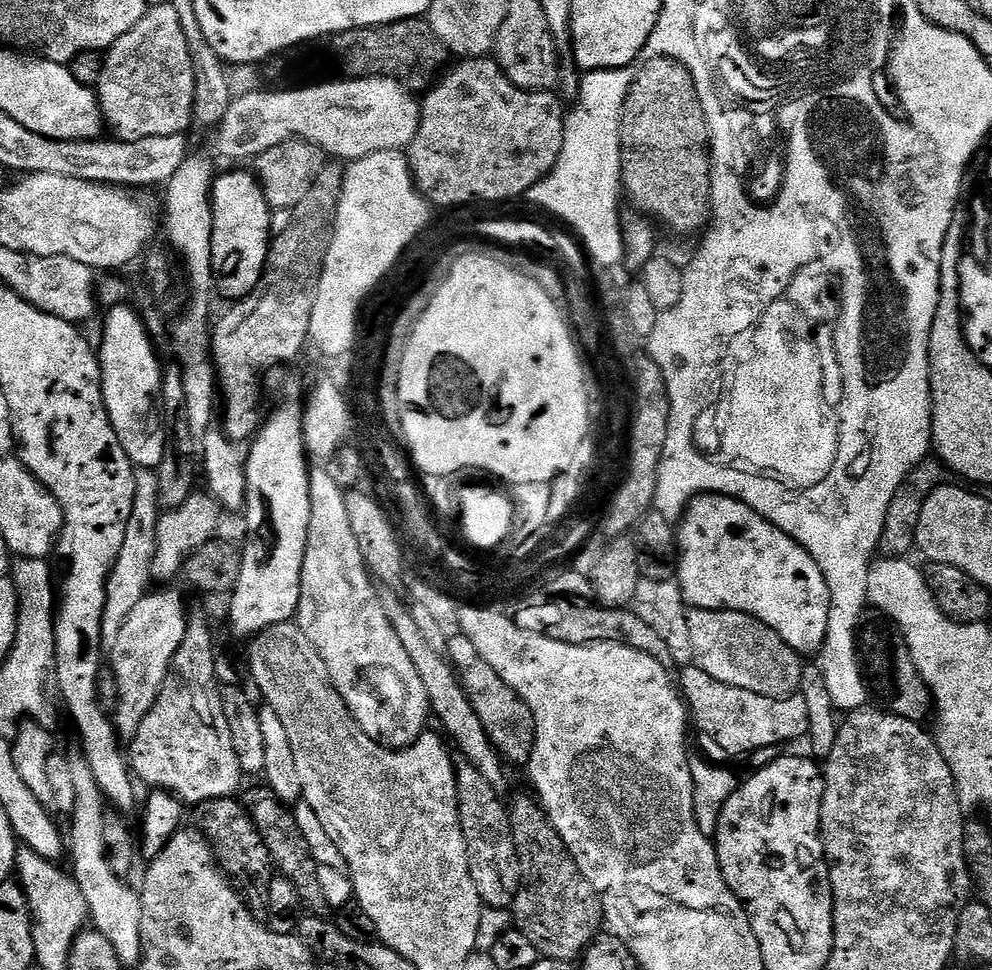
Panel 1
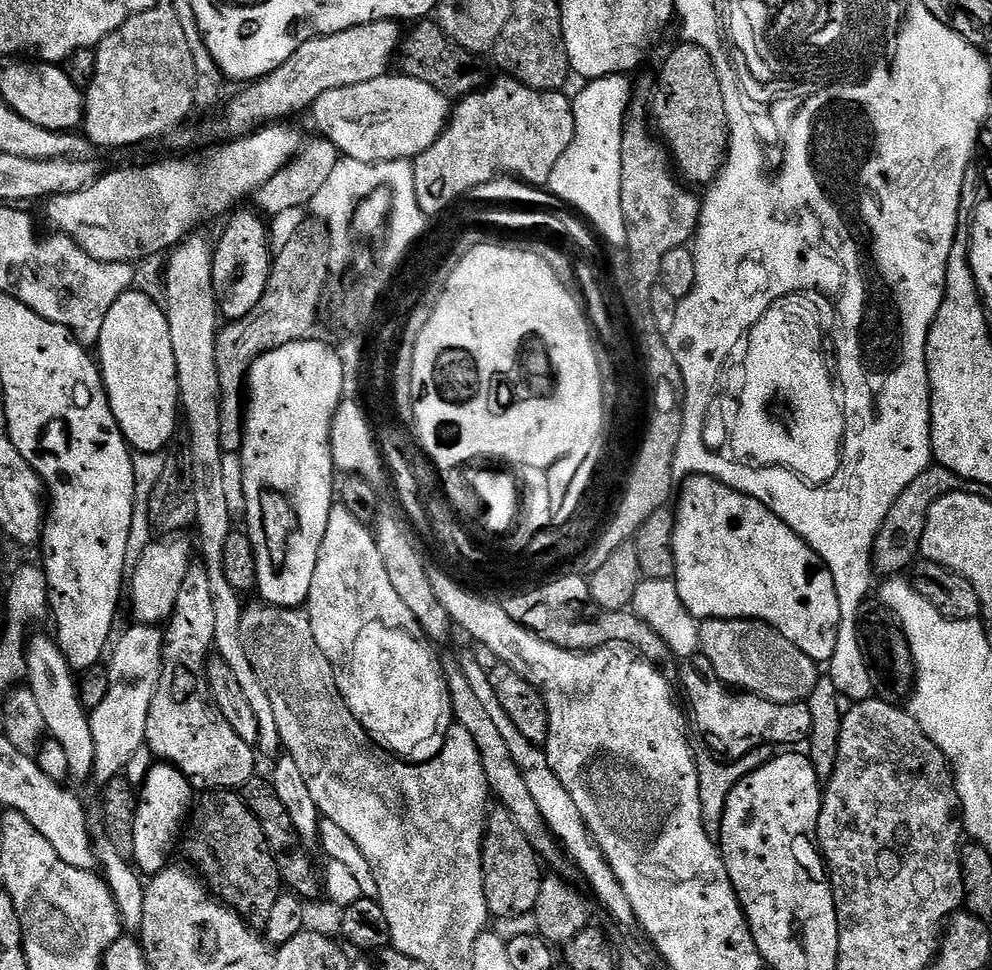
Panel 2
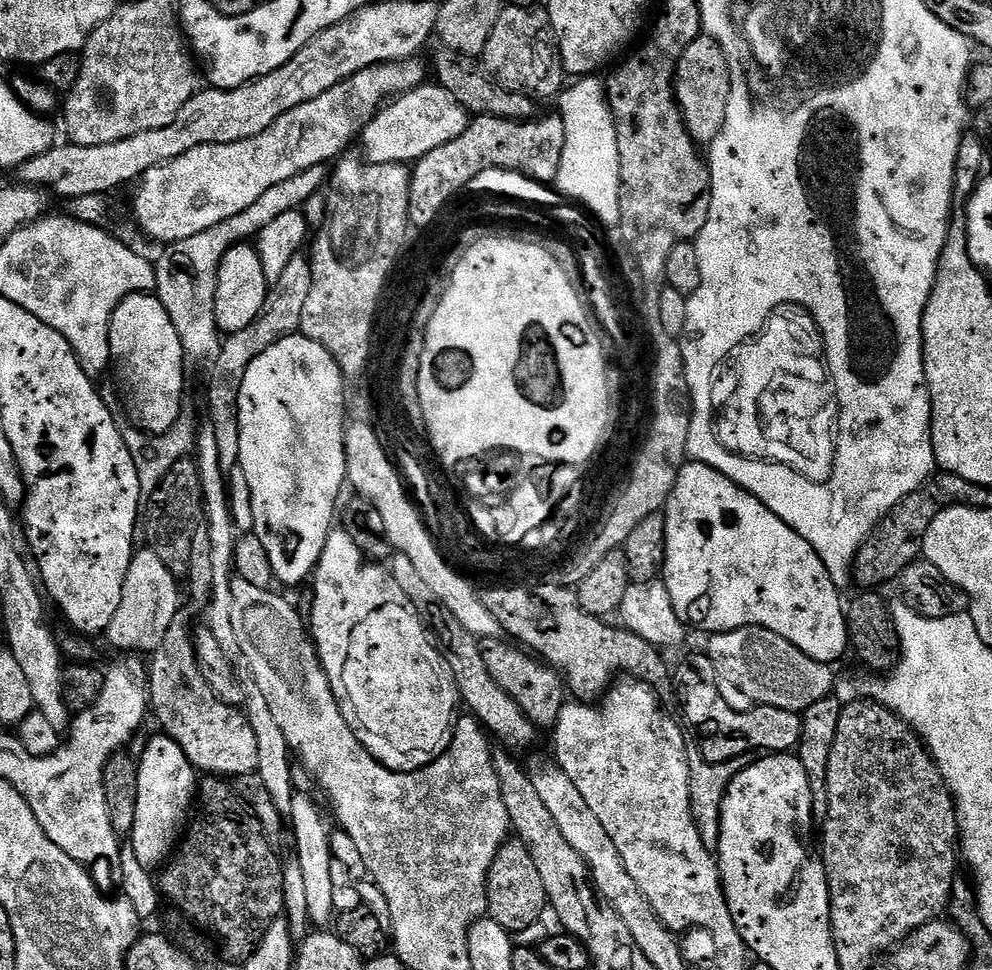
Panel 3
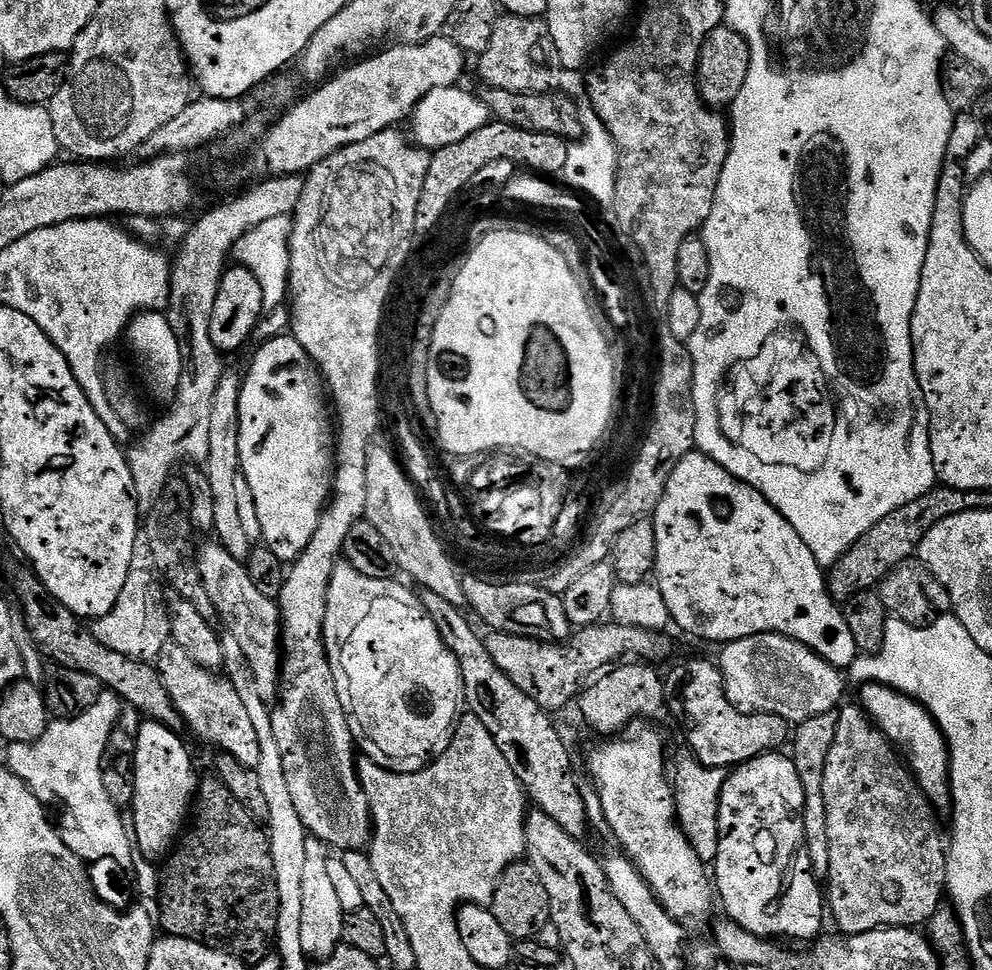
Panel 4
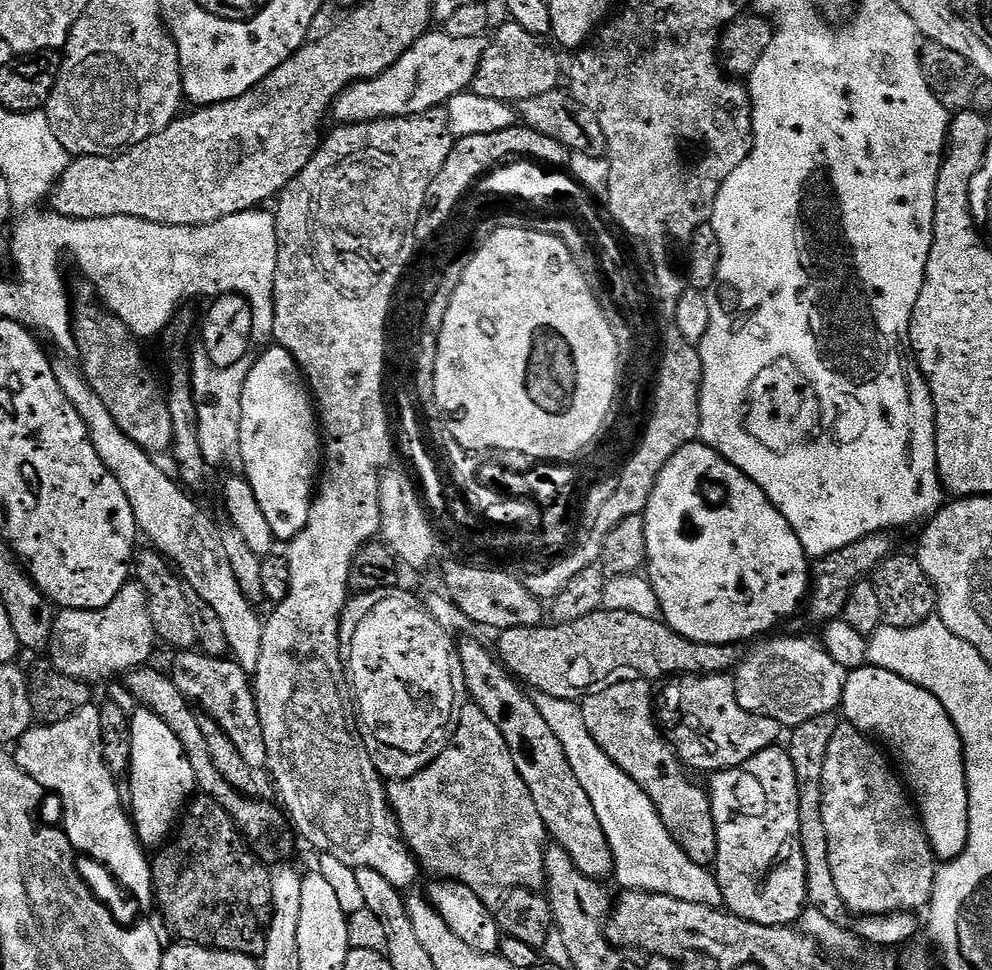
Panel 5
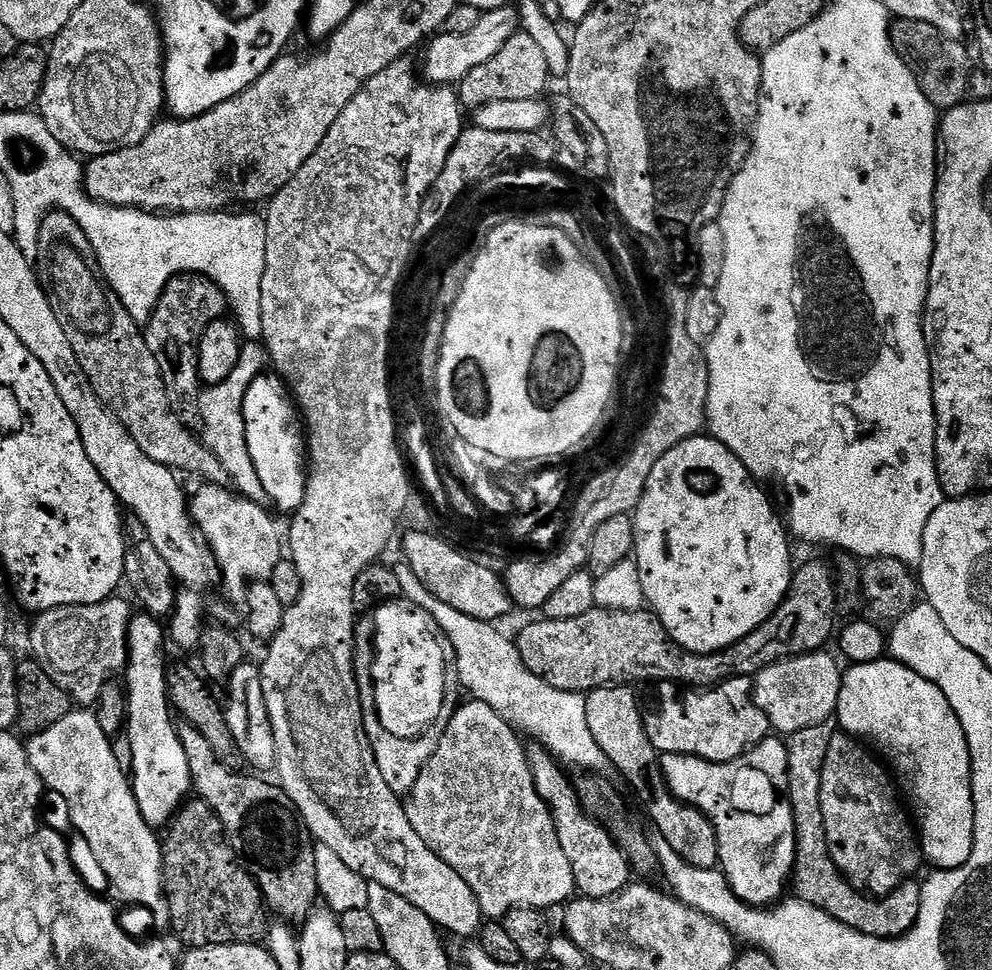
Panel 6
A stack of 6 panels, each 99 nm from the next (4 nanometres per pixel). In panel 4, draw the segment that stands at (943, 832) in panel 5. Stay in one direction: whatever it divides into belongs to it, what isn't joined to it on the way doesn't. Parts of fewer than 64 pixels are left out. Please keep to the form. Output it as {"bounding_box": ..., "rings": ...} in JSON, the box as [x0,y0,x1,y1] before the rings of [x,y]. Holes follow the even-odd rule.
{"bounding_box":[859,684,952,810],"rings":[[[865,684],[859,689],[859,707],[868,713],[868,717],[882,730],[882,734],[902,753],[911,773],[920,783],[921,790],[928,795],[928,801],[937,810],[948,810],[952,806],[952,771],[950,770],[950,754],[948,753],[948,739],[936,725],[927,708],[923,708],[917,700],[904,696],[898,690],[887,688],[884,684]]]}

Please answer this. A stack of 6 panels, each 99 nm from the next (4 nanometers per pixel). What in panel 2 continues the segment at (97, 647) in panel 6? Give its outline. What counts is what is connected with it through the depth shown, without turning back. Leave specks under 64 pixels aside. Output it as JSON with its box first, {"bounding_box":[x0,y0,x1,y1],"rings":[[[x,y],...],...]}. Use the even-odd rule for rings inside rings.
{"bounding_box":[126,534,194,626],"rings":[[[172,534],[167,538],[153,539],[146,550],[135,557],[130,568],[130,583],[126,588],[127,595],[132,595],[131,619],[135,623],[160,626],[171,618],[178,602],[182,578],[186,578],[186,570],[194,563],[194,544],[186,537],[184,534]]]}

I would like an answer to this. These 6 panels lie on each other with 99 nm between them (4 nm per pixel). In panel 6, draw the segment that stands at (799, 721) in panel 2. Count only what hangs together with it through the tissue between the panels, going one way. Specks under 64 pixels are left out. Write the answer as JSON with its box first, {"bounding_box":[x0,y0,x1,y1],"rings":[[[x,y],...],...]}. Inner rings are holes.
{"bounding_box":[643,676,773,764],"rings":[[[739,676],[726,680],[711,690],[688,690],[685,696],[668,696],[665,700],[656,700],[643,709],[644,725],[650,742],[661,754],[686,754],[709,760],[711,764],[725,764],[744,755],[749,748],[769,739],[773,726],[766,714],[756,705],[754,699],[754,680],[751,676]]]}

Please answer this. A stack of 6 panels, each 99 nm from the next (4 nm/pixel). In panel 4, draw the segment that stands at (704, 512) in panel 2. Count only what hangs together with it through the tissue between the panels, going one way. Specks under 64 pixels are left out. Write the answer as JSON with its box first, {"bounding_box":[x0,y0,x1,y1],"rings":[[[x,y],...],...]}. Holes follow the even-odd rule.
{"bounding_box":[654,450,858,670],"rings":[[[693,450],[674,466],[670,478],[666,482],[666,490],[662,494],[662,502],[658,502],[654,513],[654,523],[656,526],[656,541],[658,550],[656,551],[656,570],[654,573],[654,583],[660,589],[662,598],[666,598],[666,610],[670,610],[672,624],[680,627],[682,631],[689,632],[692,636],[697,636],[700,640],[713,640],[716,646],[723,646],[738,638],[750,638],[754,634],[766,634],[767,632],[777,632],[780,636],[785,636],[791,640],[797,640],[802,646],[814,650],[826,662],[833,664],[835,668],[846,670],[858,655],[858,649],[854,642],[854,634],[850,634],[850,626],[846,626],[844,609],[837,601],[828,594],[828,581],[825,569],[820,567],[819,562],[810,554],[810,546],[782,518],[782,514],[758,490],[754,490],[746,482],[734,478],[718,462],[714,462],[699,450]]]}

